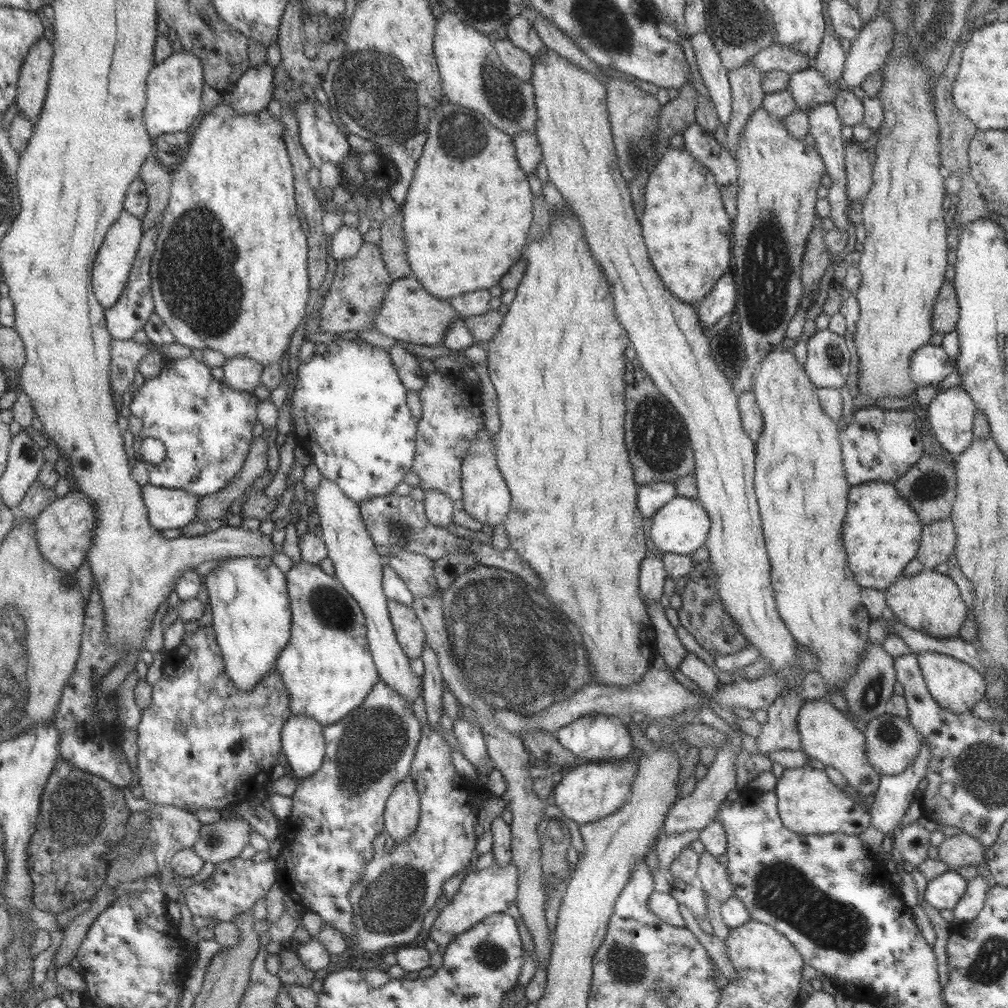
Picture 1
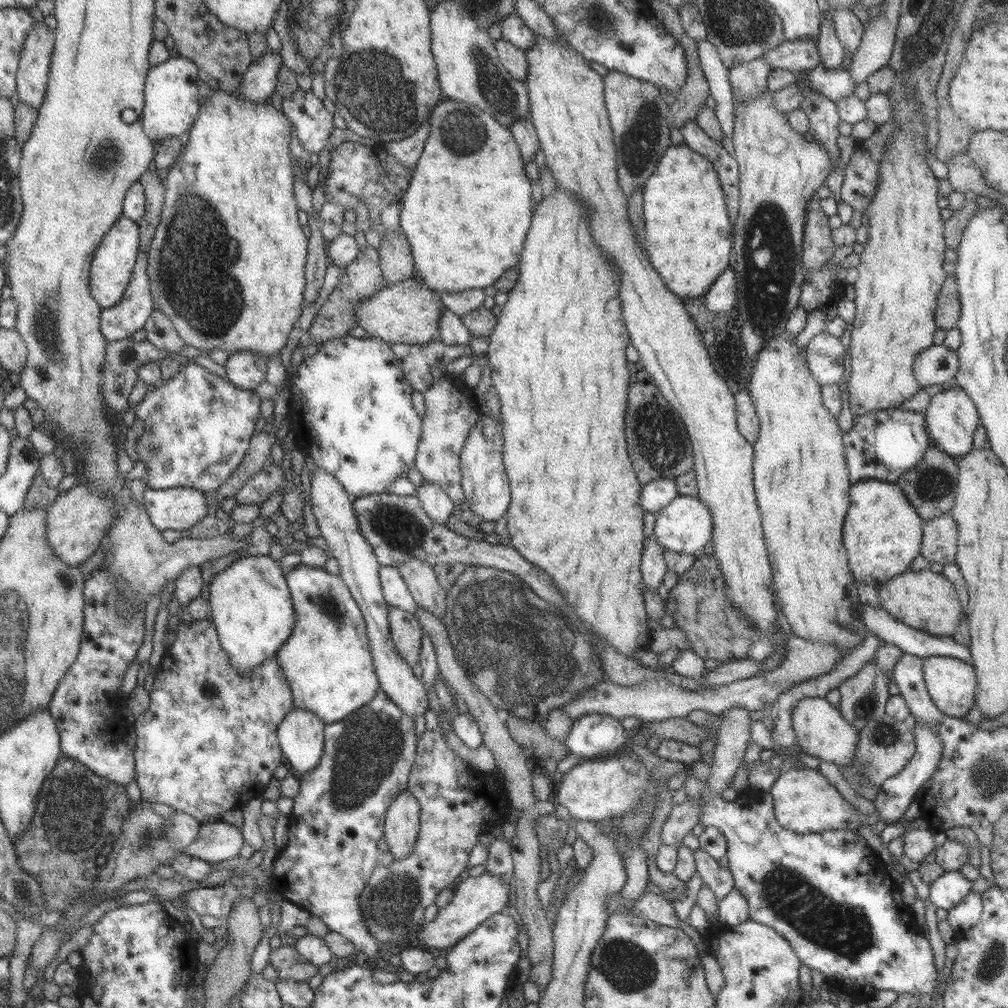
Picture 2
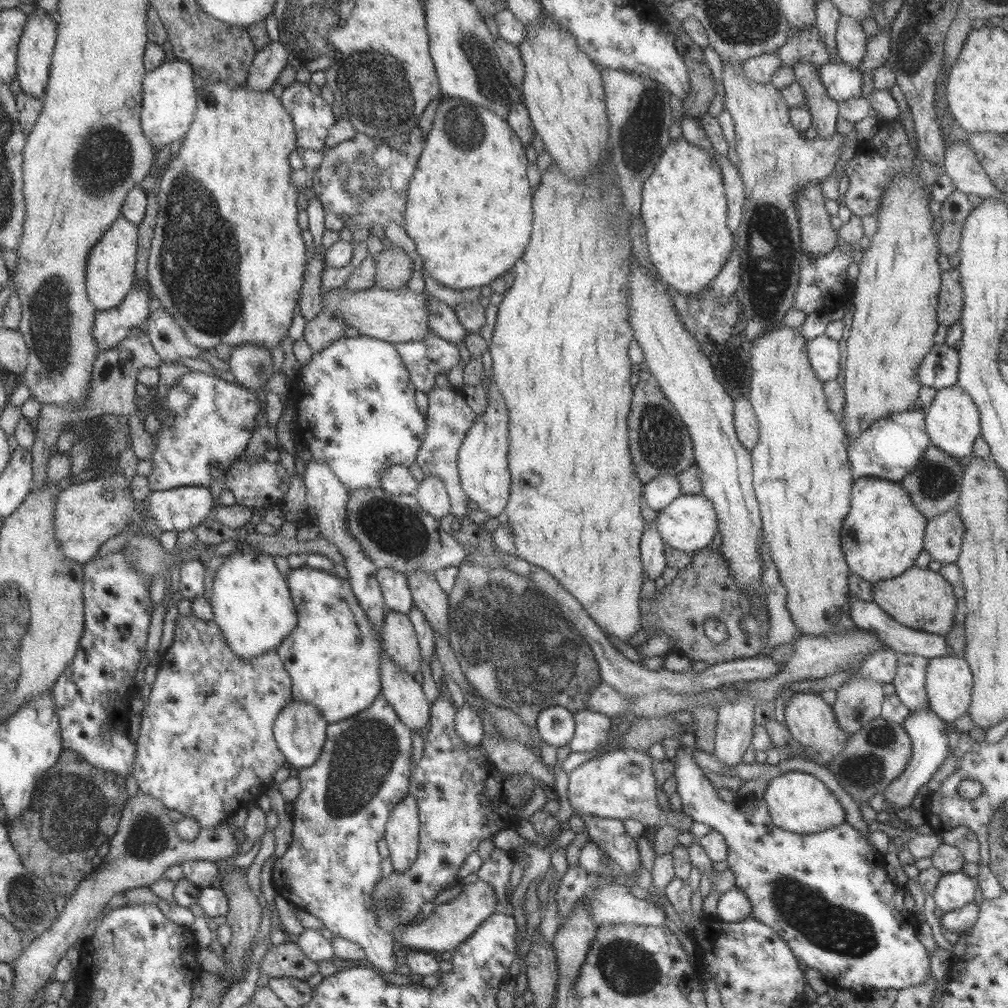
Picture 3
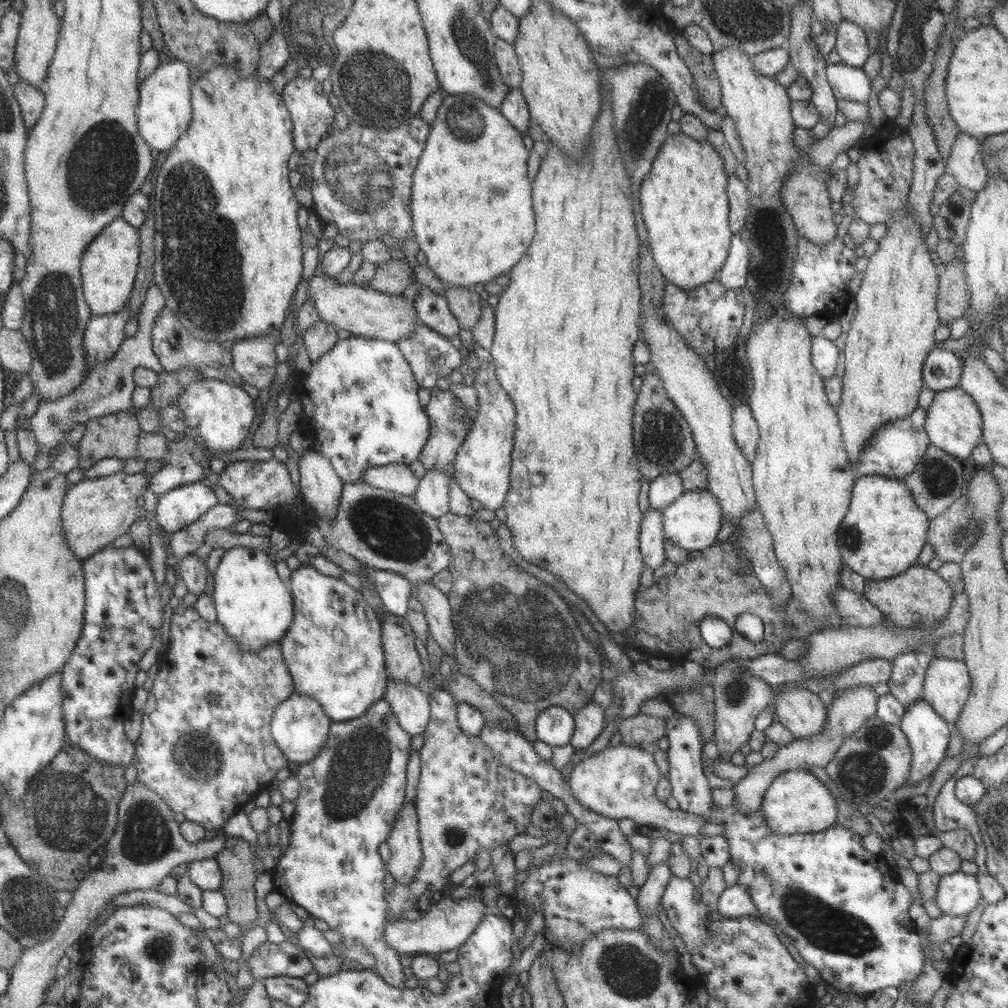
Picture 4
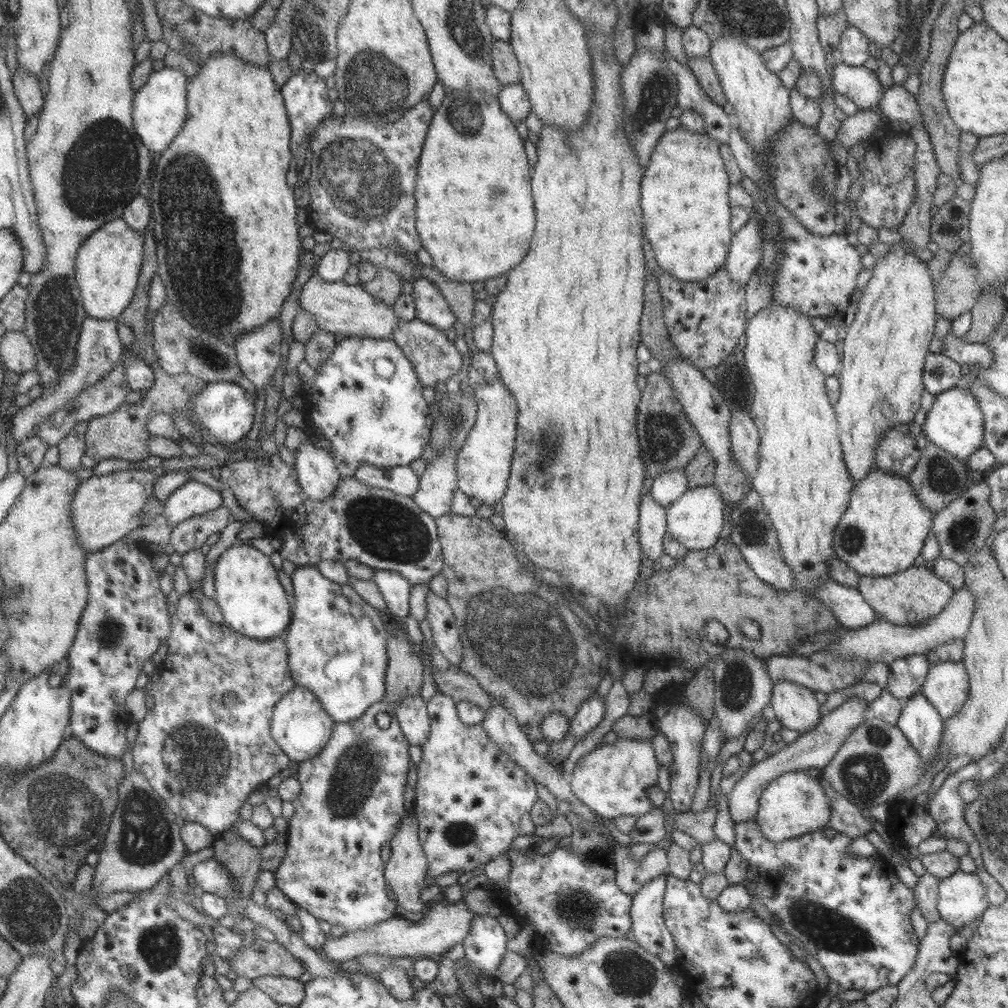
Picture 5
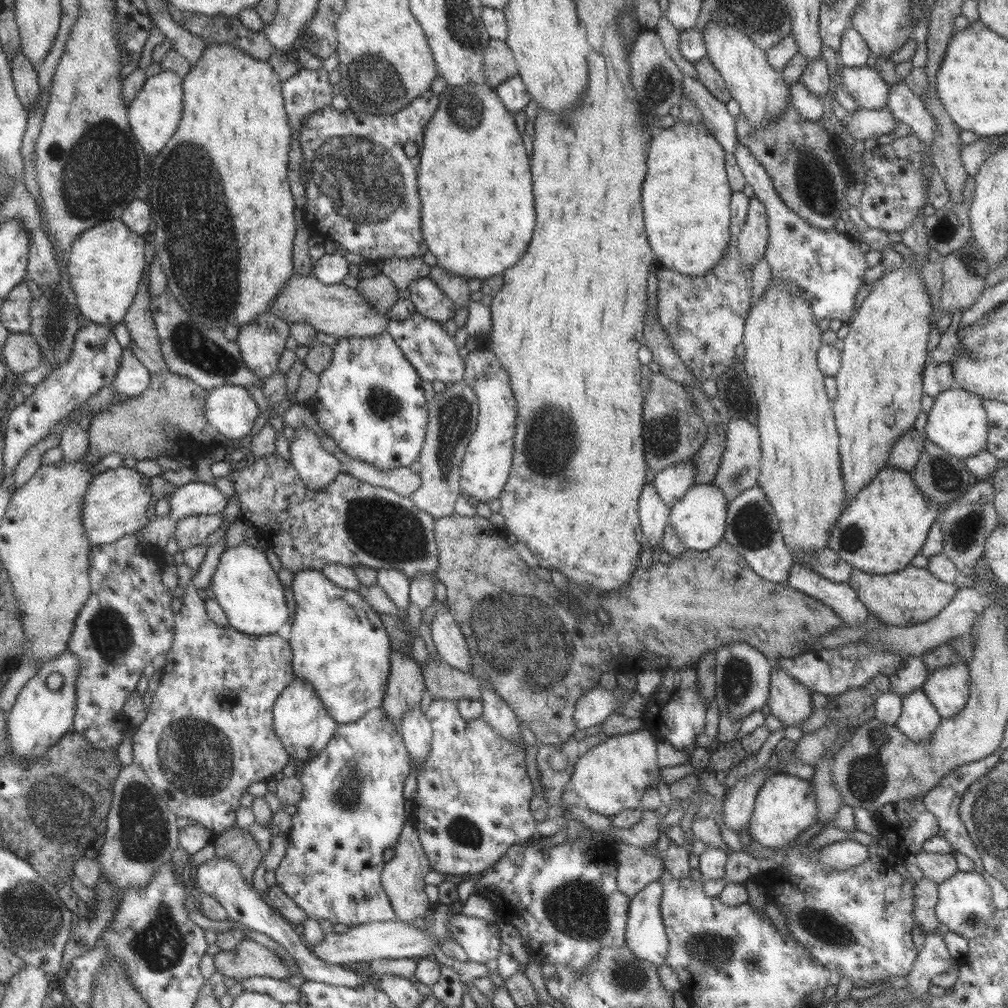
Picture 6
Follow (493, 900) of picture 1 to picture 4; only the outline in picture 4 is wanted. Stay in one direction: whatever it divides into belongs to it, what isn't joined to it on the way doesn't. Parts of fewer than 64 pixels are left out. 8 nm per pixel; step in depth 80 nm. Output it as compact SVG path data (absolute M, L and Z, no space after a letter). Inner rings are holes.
M453 897L441 898L438 901L432 900L428 909L421 913L419 920L406 921L395 920L387 921L383 926L381 938L399 954L439 954L448 950L457 949L461 946L477 924L484 918L484 908L482 899L477 897L465 897L463 899L454 899Z

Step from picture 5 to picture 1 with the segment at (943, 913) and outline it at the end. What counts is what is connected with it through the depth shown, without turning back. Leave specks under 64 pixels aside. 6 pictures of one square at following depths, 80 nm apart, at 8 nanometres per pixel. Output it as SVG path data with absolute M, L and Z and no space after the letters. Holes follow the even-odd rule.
M946 870L927 882L924 899L937 911L952 910L966 886L967 881L956 870Z

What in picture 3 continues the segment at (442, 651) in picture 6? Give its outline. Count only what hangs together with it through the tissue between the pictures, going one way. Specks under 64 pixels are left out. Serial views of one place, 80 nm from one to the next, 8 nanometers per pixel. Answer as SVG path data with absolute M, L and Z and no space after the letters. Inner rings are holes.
M405 573L413 603L429 623L431 630L448 638L448 593L439 588L433 573Z

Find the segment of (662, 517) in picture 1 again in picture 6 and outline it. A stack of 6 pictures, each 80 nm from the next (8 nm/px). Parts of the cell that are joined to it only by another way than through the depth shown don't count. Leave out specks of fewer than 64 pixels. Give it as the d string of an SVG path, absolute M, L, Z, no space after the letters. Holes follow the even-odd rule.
M695 483L673 506L670 506L668 524L673 527L686 549L709 550L723 539L727 509L728 500L724 497L722 490L713 484Z

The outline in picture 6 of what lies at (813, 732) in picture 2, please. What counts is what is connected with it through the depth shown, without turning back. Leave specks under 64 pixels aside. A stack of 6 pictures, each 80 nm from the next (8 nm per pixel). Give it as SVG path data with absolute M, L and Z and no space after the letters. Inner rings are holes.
M772 664L766 705L784 726L795 726L811 714L810 693L788 672Z

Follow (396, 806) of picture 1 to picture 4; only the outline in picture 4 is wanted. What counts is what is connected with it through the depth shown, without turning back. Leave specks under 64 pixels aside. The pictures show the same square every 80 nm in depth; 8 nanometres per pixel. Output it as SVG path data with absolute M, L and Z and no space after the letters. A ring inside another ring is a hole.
M404 802L397 819L393 821L385 840L391 858L387 863L389 876L397 883L408 886L416 877L423 859L418 840L418 819L414 802Z

